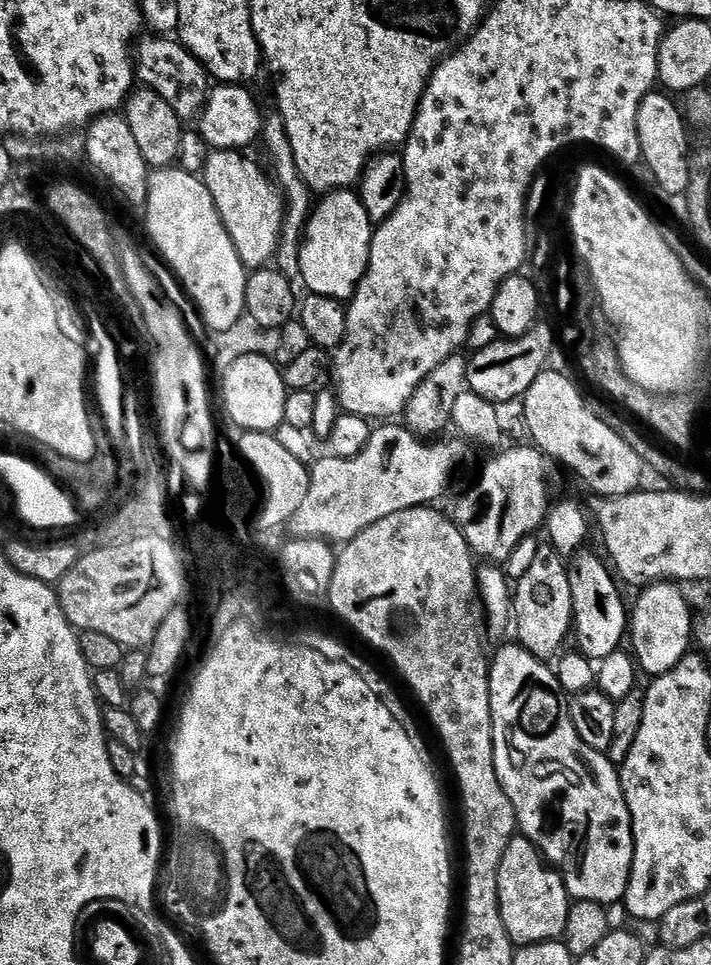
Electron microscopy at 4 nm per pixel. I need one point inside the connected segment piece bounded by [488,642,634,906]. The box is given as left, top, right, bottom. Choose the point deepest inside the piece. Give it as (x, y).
(568, 800)

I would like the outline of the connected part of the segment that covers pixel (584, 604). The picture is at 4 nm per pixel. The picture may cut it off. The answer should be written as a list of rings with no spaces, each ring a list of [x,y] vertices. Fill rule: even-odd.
[[[581,550],[567,561],[575,647],[580,655],[593,662],[605,660],[610,658],[610,654],[621,651],[623,644],[620,643],[625,643],[629,635],[629,605],[624,605],[620,597],[621,585],[617,577],[610,571],[609,565],[601,560],[594,553]]]

